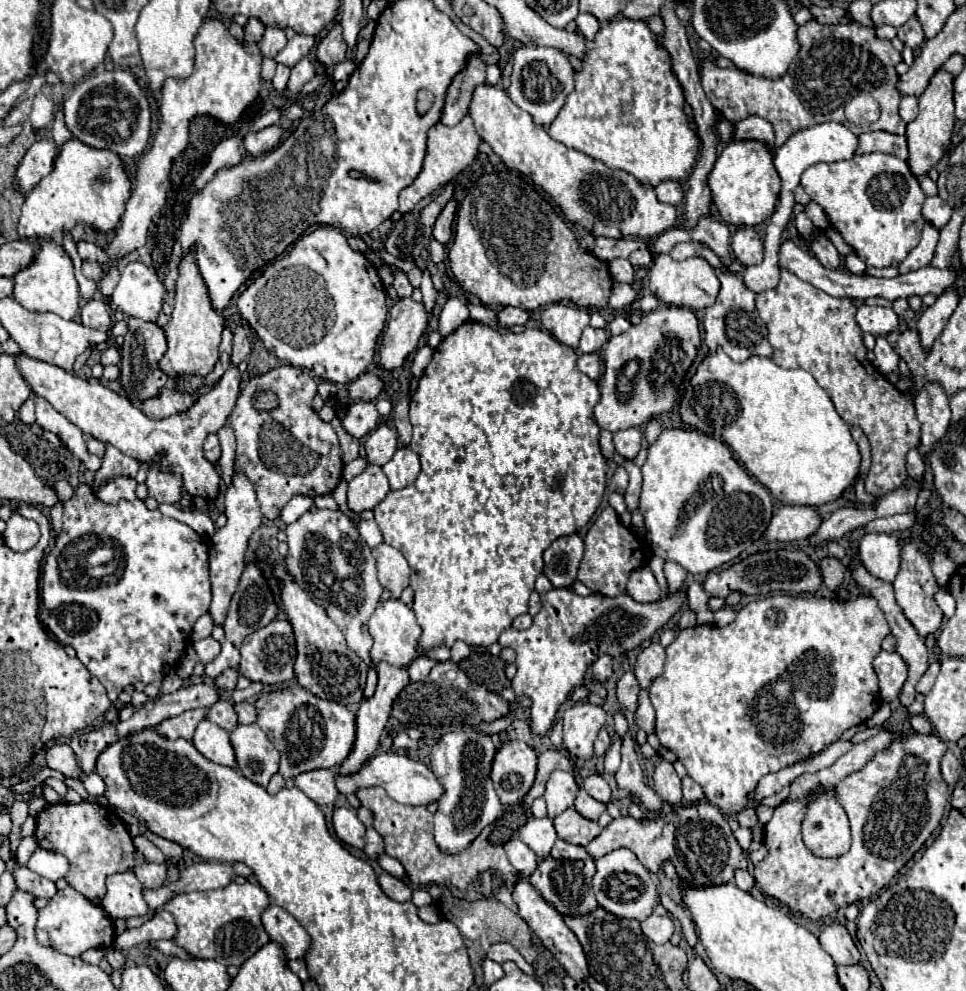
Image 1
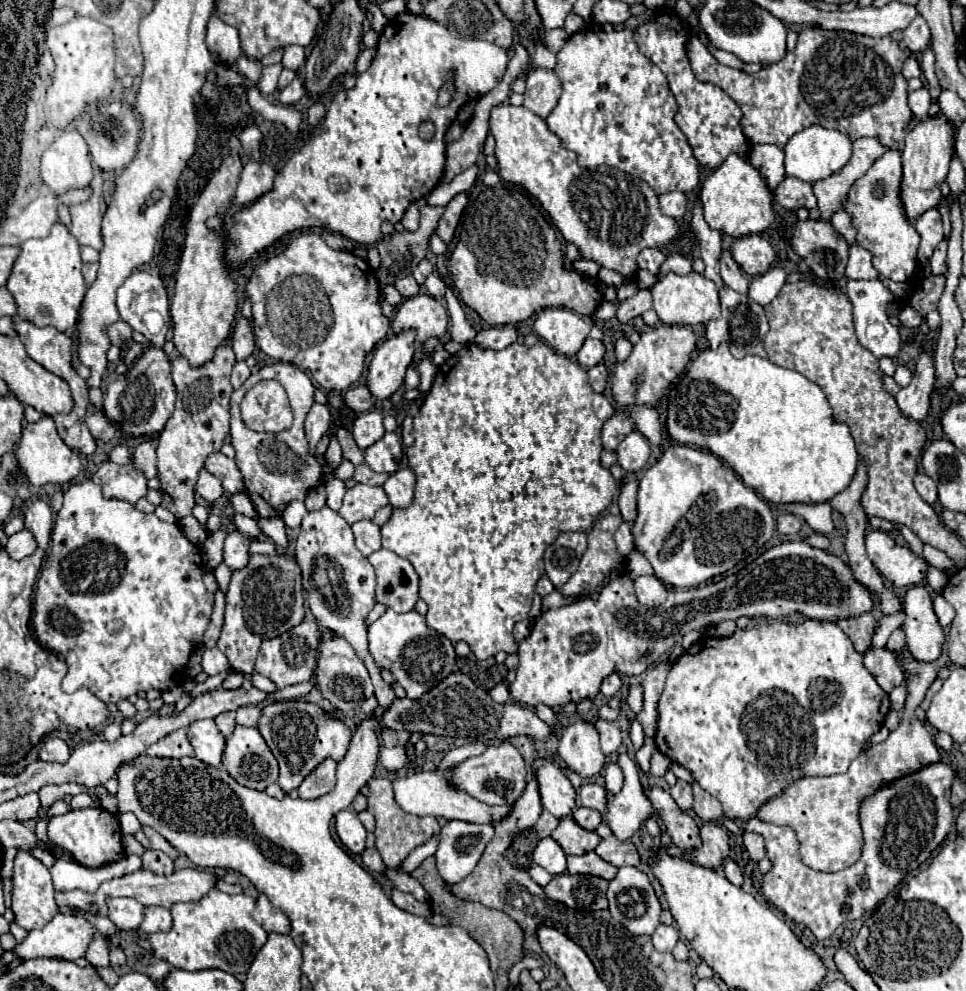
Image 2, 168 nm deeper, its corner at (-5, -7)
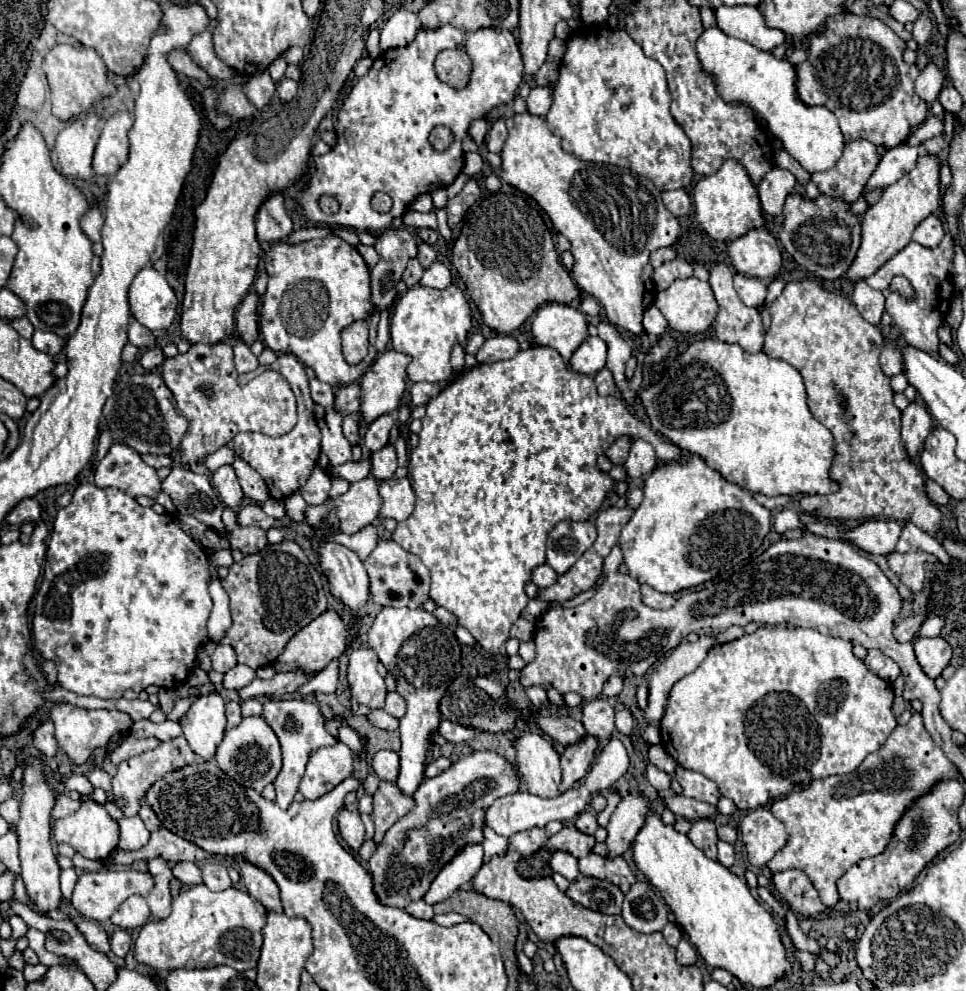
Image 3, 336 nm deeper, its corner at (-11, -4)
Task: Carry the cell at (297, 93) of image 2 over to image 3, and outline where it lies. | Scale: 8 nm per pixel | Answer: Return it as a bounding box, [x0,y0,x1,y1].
[277,78,297,102]

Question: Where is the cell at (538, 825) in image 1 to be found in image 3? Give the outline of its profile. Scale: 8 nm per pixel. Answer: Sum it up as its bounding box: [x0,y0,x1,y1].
[549,850,579,882]

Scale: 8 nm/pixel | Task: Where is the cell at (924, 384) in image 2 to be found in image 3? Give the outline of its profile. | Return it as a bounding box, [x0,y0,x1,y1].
[903,402,931,458]

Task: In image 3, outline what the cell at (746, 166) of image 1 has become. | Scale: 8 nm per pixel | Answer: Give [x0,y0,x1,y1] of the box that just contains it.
[693,160,765,240]

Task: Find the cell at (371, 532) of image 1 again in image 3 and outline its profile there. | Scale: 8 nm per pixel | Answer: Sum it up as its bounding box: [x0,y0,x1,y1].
[335,524,379,560]

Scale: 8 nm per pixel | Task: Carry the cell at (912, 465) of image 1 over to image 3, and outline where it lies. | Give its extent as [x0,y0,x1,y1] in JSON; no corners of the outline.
[925,480,949,506]

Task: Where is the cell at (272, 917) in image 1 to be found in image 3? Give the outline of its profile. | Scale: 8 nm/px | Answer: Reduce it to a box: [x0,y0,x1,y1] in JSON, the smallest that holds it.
[239,862,283,914]

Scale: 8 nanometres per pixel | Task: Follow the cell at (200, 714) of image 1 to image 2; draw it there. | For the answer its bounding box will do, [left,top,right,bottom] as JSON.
[145,729,193,759]

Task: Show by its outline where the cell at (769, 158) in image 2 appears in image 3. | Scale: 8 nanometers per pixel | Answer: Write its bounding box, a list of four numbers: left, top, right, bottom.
[757,164,797,216]

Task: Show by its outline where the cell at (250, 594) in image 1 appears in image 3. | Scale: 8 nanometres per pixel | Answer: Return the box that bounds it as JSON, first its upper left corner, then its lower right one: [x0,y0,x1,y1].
[219,540,327,668]

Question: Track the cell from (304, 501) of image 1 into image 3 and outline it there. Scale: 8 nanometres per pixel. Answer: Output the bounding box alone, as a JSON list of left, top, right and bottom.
[285,492,307,524]

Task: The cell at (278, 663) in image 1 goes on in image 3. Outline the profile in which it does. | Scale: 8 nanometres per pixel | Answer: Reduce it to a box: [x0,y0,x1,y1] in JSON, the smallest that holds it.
[273,610,357,674]

